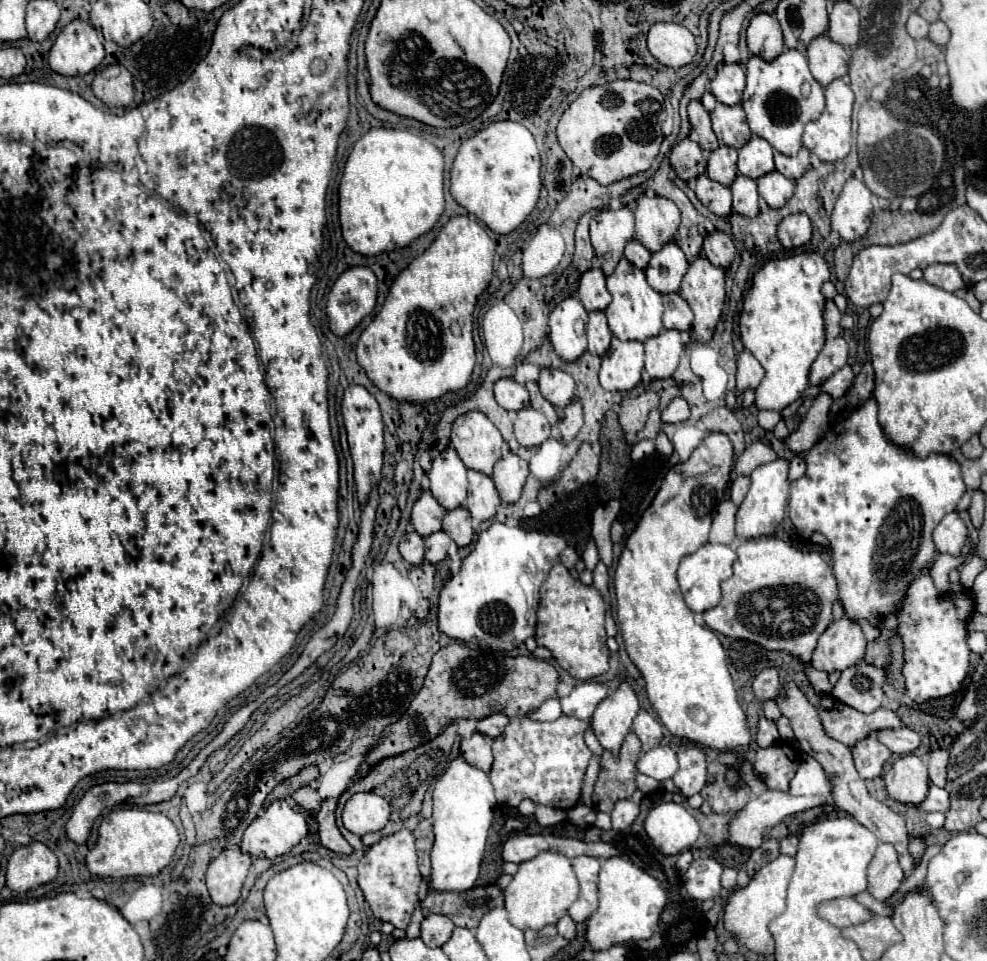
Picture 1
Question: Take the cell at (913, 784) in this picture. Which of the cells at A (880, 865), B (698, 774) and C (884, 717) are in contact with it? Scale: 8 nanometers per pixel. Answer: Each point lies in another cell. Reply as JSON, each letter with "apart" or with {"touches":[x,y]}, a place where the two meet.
{"A":"apart","B":"apart","C":"apart"}

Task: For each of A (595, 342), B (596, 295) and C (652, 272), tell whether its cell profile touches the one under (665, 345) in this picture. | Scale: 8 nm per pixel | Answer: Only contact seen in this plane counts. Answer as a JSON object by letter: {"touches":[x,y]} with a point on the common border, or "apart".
{"A":"apart","B":"apart","C":"apart"}

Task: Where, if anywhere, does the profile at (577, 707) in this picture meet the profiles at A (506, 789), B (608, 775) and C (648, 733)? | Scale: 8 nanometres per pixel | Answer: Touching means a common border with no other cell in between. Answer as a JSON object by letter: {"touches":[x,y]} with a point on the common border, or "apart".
{"A":{"touches":[576,717]},"B":"apart","C":"apart"}

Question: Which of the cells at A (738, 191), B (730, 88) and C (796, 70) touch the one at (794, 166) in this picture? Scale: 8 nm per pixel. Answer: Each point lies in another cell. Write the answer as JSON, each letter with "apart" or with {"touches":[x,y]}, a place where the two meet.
{"A":"apart","B":"apart","C":{"touches":[786,154]}}

